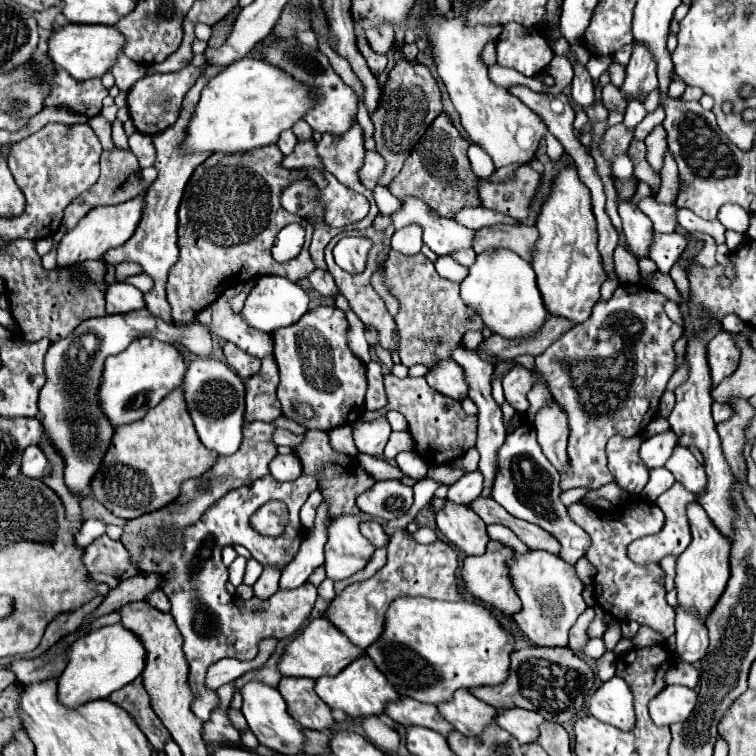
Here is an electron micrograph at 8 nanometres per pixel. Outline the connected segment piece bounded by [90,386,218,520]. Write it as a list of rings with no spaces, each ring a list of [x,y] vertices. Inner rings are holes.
[[[178,386],[164,402],[148,410],[142,420],[120,426],[120,430],[114,432],[110,448],[90,482],[90,492],[92,498],[118,518],[138,518],[172,502],[180,492],[180,484],[192,476],[204,474],[214,464],[216,456],[216,452],[200,442],[186,406],[184,386]]]

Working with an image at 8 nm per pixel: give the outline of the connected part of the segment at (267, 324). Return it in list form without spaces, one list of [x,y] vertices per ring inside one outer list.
[[[262,276],[260,282],[248,294],[240,316],[244,318],[244,322],[248,326],[252,326],[260,332],[272,334],[272,330],[296,324],[306,314],[306,310],[308,310],[308,294],[306,294],[306,290],[302,290],[302,286],[298,286],[294,282],[288,282],[288,278]]]

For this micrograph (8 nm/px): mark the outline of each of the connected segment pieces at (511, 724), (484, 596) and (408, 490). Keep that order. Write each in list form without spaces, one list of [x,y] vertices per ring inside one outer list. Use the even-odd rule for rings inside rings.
[[[508,708],[498,710],[494,722],[508,730],[520,744],[534,742],[538,738],[538,726],[544,722],[544,718],[538,712],[530,712],[524,708]]]
[[[488,542],[486,552],[482,556],[466,556],[462,560],[462,572],[460,572],[466,592],[470,592],[474,598],[478,598],[482,604],[486,604],[490,610],[504,614],[504,616],[512,616],[512,614],[520,612],[520,598],[516,598],[514,586],[508,578],[508,568],[504,566],[504,562],[512,554],[514,554],[514,550],[510,550],[506,546],[496,546],[496,542]]]
[[[382,480],[360,494],[356,504],[366,514],[396,520],[412,506],[412,486],[404,486],[398,480]]]

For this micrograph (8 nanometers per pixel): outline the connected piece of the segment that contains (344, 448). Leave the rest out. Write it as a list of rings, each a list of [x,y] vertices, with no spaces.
[[[340,426],[336,428],[334,432],[328,432],[330,434],[330,446],[340,452],[340,454],[346,454],[350,458],[356,458],[358,456],[358,450],[352,442],[352,428],[350,426]]]

